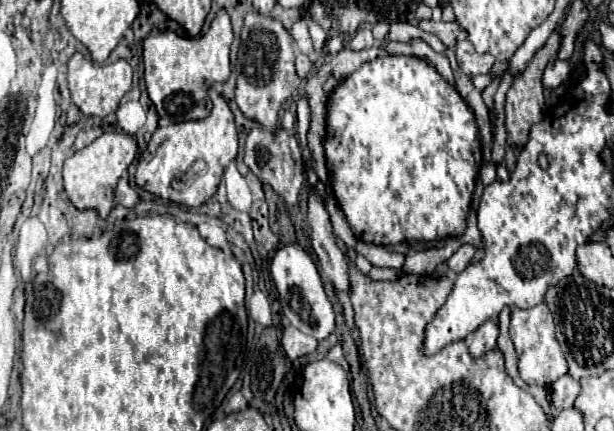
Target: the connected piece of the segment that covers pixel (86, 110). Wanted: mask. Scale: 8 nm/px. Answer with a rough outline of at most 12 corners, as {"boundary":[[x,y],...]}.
{"boundary":[[77,52],[69,90],[87,116],[115,112],[131,90],[127,60],[97,64]]}

